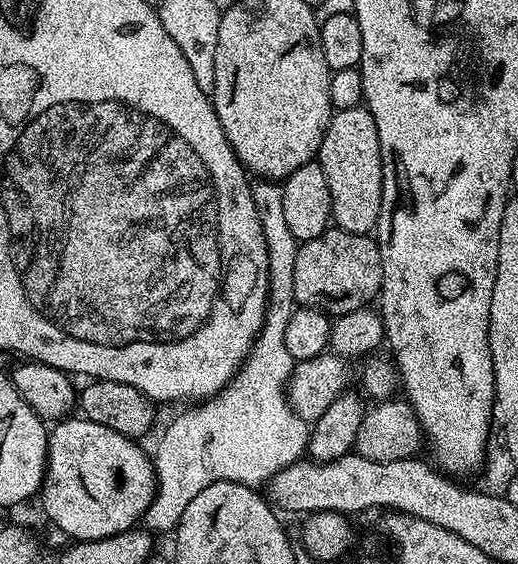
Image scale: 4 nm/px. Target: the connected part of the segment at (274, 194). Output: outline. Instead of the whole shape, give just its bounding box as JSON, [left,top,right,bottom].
[142,180,309,535]

